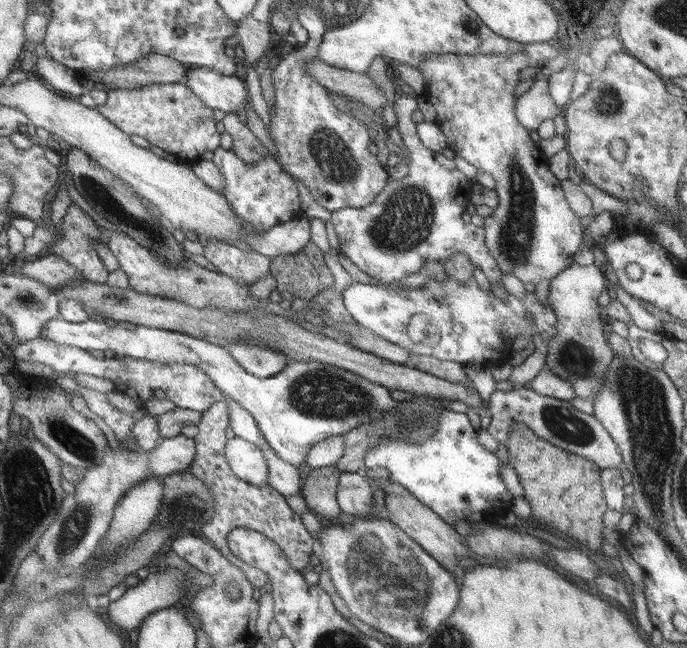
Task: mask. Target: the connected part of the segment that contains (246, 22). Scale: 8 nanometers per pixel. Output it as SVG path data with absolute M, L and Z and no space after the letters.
M252 14L241 21L236 26L237 32L235 36L239 40L239 45L244 50L244 67L252 68L261 59L266 49L271 48L272 34L268 22L260 22Z

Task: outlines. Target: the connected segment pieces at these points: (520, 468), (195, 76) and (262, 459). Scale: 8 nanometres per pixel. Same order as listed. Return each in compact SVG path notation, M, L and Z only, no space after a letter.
M521 422L511 428L511 438L506 446L510 458L508 464L519 476L523 496L532 506L530 517L544 527L566 534L576 545L582 544L591 551L607 549L602 536L602 514L606 512L607 502L602 496L603 484L600 484L597 463L538 438L529 426Z
M192 66L188 67L186 72L185 84L213 110L236 116L237 111L247 110L246 105L250 97L247 84L235 75L222 75L204 66Z
M235 436L227 441L225 454L238 477L254 486L267 485L270 477L269 464L265 452L259 446Z

